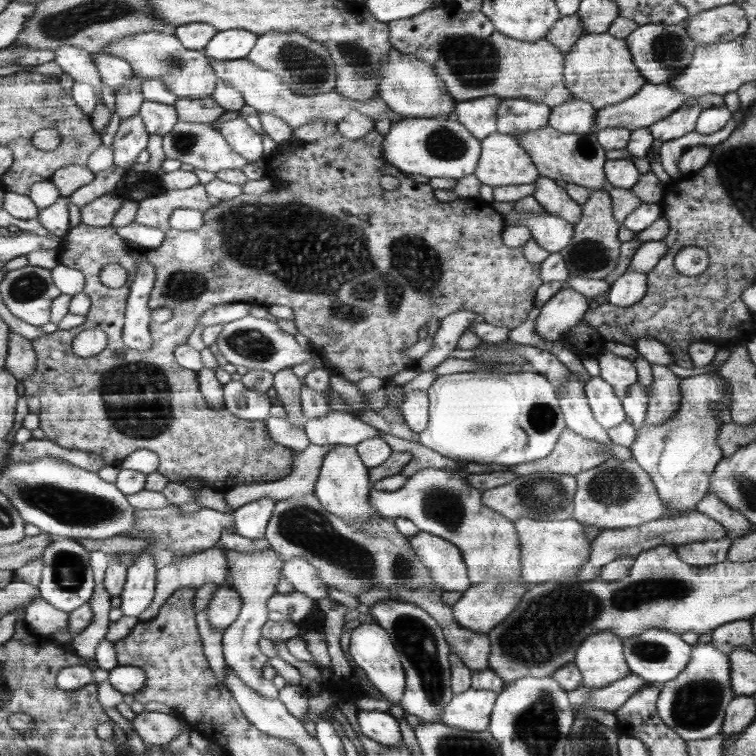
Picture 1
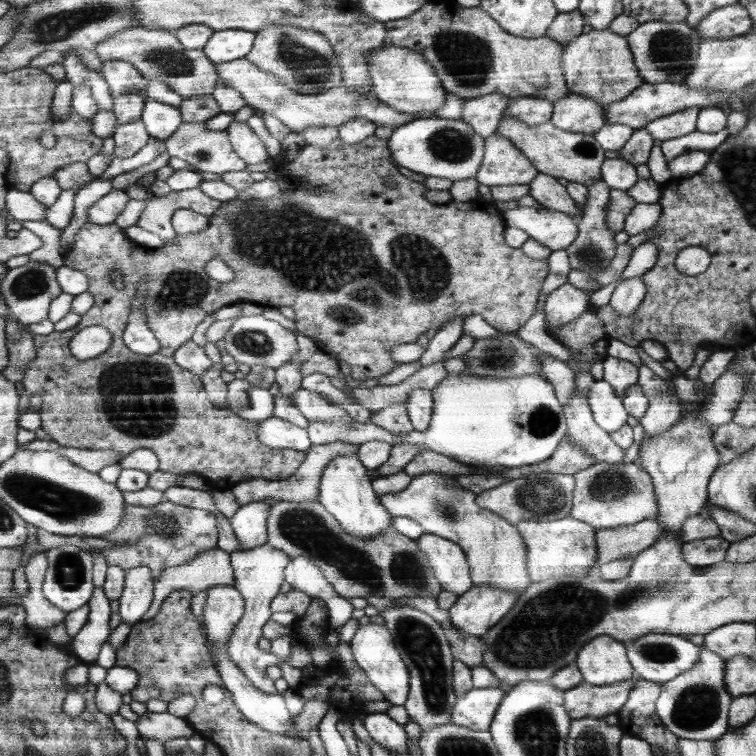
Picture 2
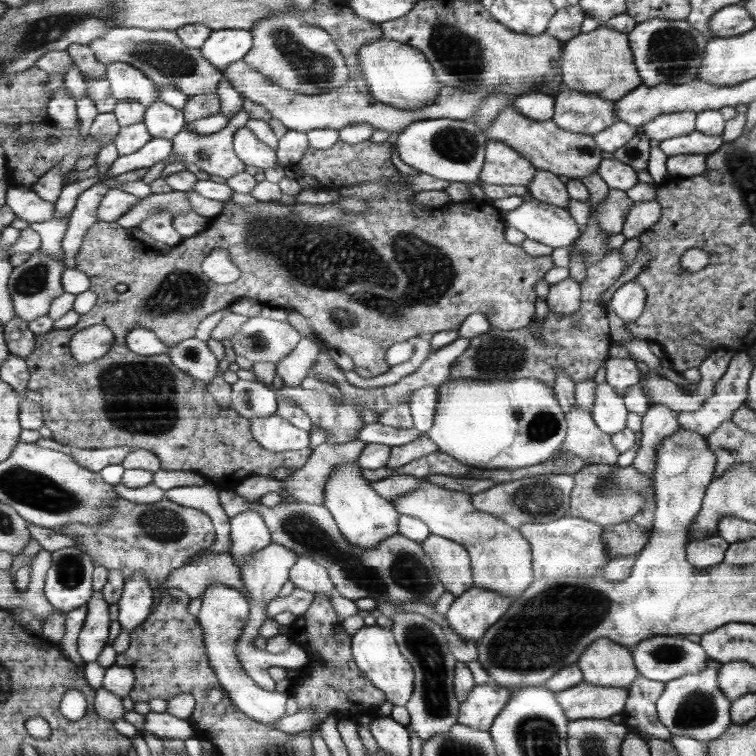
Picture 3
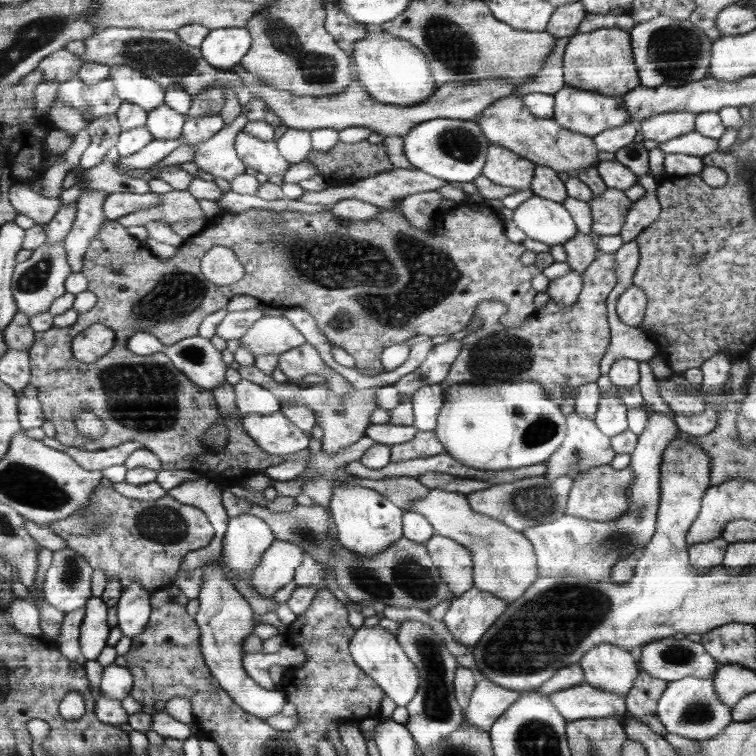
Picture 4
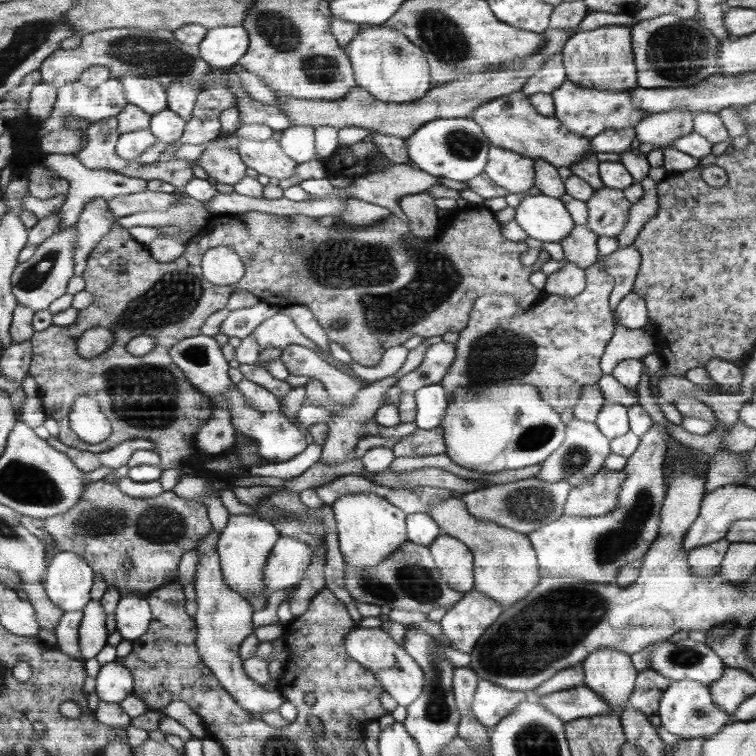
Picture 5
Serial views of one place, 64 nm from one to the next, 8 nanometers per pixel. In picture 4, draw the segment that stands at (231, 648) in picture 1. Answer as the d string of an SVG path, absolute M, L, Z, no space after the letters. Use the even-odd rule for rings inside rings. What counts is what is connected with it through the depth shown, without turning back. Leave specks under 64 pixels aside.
M276 539L272 548L264 553L263 558L260 559L261 564L254 568L254 574L247 581L248 584L254 591L258 591L262 597L273 597L274 593L280 590L282 586L286 586L286 584L295 580L296 568L303 564L305 554L305 550L301 546L293 544L292 541ZM285 644L276 652L264 654L264 652L243 652L242 662L246 674L254 679L256 684L266 690L274 689L276 684L270 678L270 666L278 664L288 670L306 661L306 655L300 646Z

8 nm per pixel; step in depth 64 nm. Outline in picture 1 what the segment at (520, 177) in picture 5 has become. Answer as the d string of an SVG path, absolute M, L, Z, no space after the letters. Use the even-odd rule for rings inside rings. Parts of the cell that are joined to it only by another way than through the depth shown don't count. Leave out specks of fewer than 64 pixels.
M494 132L482 140L482 155L474 174L492 187L534 183L539 170L512 134Z

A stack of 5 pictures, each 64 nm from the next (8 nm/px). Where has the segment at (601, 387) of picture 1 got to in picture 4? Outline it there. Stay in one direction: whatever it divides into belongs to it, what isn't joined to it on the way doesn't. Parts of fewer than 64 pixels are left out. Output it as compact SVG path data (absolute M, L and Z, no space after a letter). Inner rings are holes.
M601 394L596 417L592 418L600 430L610 438L628 429L627 408L618 397Z

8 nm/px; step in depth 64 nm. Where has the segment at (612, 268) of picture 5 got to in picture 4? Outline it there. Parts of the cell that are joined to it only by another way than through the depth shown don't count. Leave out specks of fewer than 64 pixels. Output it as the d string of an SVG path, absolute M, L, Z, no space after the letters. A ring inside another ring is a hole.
M635 240L622 243L622 246L615 252L616 262L615 262L615 276L617 279L614 290L608 299L608 307L610 308L610 328L611 328L611 343L610 347L607 349L606 355L602 362L600 363L600 369L603 374L608 374L609 368L612 368L612 364L616 360L622 360L622 358L631 358L639 361L646 361L654 357L657 354L657 348L654 344L654 340L646 336L642 330L634 326L629 326L629 324L624 324L620 322L619 317L614 311L616 304L619 302L620 296L633 284L634 274L639 266L639 246Z

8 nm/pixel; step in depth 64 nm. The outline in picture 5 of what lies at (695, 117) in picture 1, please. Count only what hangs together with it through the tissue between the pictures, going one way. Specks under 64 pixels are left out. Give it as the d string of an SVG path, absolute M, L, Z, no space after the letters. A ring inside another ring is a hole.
M676 110L652 113L635 125L636 138L641 143L663 148L674 140L691 134L694 130L695 114L690 111Z

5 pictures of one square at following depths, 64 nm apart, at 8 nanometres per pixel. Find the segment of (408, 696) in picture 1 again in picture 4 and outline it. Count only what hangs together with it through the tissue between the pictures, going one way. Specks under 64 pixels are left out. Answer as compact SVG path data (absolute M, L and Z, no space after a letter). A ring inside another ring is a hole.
M404 620L398 622L398 634L395 637L402 645L404 652L419 668L419 692L410 703L406 704L408 710L407 728L411 730L416 745L422 753L431 750L442 743L444 738L452 735L463 724L463 710L455 697L455 672L458 670L456 657L448 652L444 640L428 626L418 620Z

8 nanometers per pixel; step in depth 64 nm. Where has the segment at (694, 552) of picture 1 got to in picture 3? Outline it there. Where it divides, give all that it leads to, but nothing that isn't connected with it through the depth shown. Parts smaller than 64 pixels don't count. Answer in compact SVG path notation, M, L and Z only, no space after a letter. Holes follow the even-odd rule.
M719 534L706 539L684 542L687 560L698 569L716 566L724 560L726 550L731 546Z

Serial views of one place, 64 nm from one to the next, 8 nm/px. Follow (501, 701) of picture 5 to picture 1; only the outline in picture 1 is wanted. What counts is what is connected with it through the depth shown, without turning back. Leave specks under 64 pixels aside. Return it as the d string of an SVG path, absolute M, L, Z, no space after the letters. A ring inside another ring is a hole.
M470 688L462 694L454 694L447 708L442 712L445 725L476 732L487 730L496 704L496 691Z

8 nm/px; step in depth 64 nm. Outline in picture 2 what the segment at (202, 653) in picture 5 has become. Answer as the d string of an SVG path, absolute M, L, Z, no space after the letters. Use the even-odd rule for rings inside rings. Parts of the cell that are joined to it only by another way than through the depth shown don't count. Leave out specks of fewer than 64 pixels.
M218 585L208 587L208 596L206 597L206 604L201 615L204 620L204 628L208 628L208 642L212 642L212 652L214 652L214 660L216 660L216 668L219 669L220 678L224 682L224 688L231 692L232 700L235 701L237 708L249 721L260 725L273 733L280 733L290 736L298 736L292 728L292 715L288 712L284 697L282 694L276 692L268 694L252 685L250 681L240 671L236 663L228 656L226 651L226 644L234 626L237 626L238 620L244 614L244 597L236 590L236 587L230 585Z

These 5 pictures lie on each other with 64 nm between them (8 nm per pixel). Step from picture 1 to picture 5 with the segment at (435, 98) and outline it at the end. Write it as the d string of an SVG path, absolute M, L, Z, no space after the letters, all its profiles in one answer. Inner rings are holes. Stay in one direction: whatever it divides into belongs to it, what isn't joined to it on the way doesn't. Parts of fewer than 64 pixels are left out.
M390 25L364 26L344 49L351 58L351 68L354 70L357 85L381 101L415 101L424 97L434 85L426 53L419 45L412 44L403 32Z

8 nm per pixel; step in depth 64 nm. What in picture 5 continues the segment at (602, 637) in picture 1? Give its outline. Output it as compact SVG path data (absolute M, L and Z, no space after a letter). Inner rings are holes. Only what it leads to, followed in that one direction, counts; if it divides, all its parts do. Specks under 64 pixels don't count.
M598 648L592 655L585 659L581 666L586 672L585 686L594 690L610 708L624 708L635 690L635 683L638 679L638 671L632 665L630 654L610 650L610 648Z

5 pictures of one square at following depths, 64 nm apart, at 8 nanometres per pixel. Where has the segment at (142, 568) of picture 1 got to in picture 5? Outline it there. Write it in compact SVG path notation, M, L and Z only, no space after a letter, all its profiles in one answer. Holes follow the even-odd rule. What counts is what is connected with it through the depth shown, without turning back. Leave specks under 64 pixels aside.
M128 594L123 597L117 610L119 632L124 639L142 640L150 630L155 613L148 594Z

